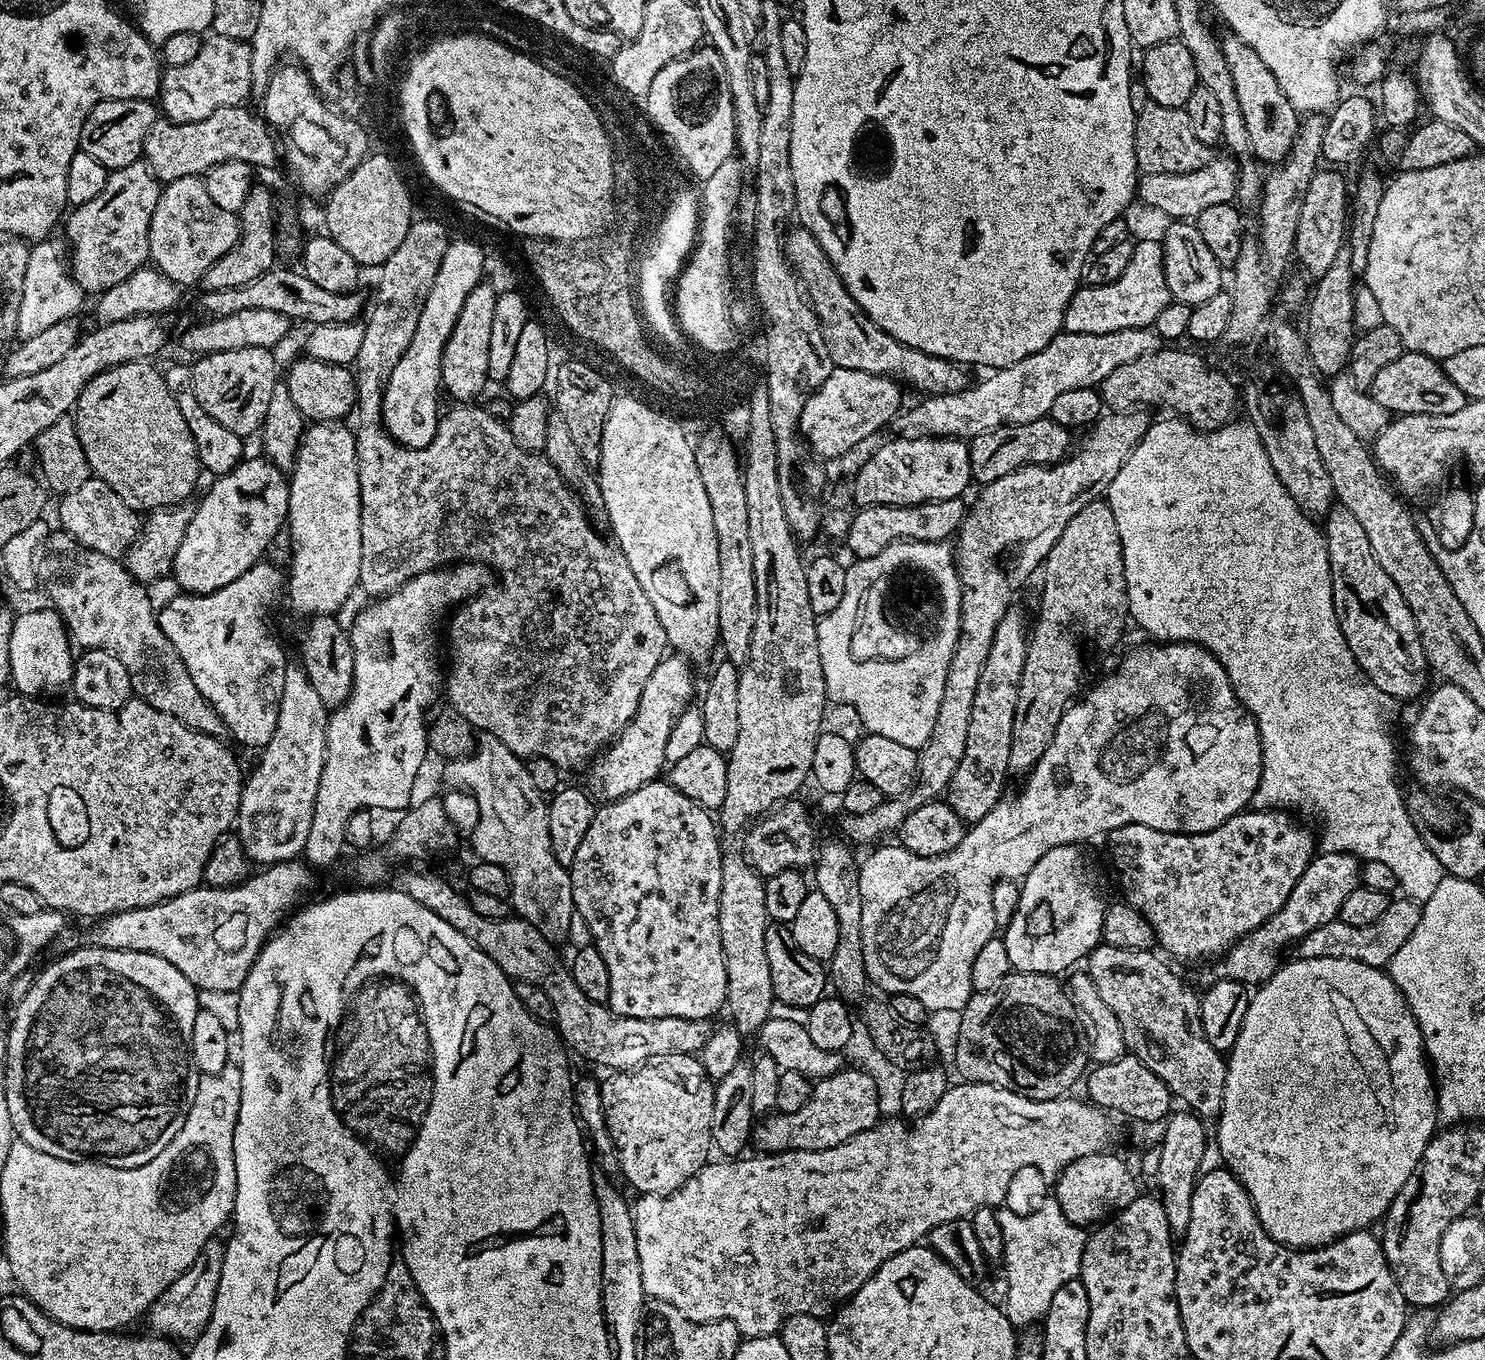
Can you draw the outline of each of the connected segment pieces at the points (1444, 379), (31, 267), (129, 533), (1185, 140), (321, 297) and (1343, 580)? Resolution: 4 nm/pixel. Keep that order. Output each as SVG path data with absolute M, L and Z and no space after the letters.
M1405 350L1394 362L1390 362L1378 375L1370 389L1374 402L1386 406L1396 416L1410 414L1455 414L1469 402L1468 396L1458 390L1456 383L1446 374L1443 363L1421 352Z
M45 238L37 240L28 249L26 278L22 278L22 306L18 306L17 337L33 336L41 330L75 317L83 306L86 294L74 282L70 271L70 256L63 239Z
M90 478L78 486L78 490L63 493L60 504L59 527L69 532L82 546L90 550L98 550L98 554L106 554L117 558L123 557L132 543L140 535L142 527L141 513L136 512L104 480Z
M1149 102L1142 106L1141 113L1136 114L1136 166L1141 173L1186 174L1206 166L1213 158L1213 149L1194 135L1190 118L1183 108L1158 106Z
M273 266L262 278L254 278L246 286L238 286L234 290L218 290L204 292L201 295L200 308L208 318L234 314L238 310L274 310L276 314L287 316L289 321L309 320L309 325L318 324L350 324L357 319L360 311L365 311L364 296L360 290L351 292L331 292L322 290L310 282L299 271L292 268Z
M1334 506L1323 519L1322 531L1330 558L1334 610L1338 618L1338 626L1346 638L1346 646L1350 646L1350 654L1354 654L1358 666L1367 676L1368 681L1378 686L1378 690L1393 696L1398 702L1412 700L1415 696L1423 697L1429 687L1430 672L1428 659L1422 650L1420 631L1414 622L1414 614L1410 606L1406 606L1406 598L1402 598L1402 590L1394 586L1394 578L1390 578L1390 574L1382 570L1378 558L1374 558L1374 546L1370 546L1370 537L1366 535L1362 522L1358 522L1358 518L1350 514L1350 510Z

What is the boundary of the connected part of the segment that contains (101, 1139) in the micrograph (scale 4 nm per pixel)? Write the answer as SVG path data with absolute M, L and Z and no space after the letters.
M83 947L77 952L66 953L61 960L54 961L40 977L37 975L30 990L15 1005L16 1013L13 1014L12 1025L6 1033L6 1102L10 1106L12 1131L19 1139L34 1146L34 1150L42 1150L42 1154L54 1154L54 1158L77 1162L110 1162L115 1168L146 1166L146 1162L150 1162L150 1158L158 1158L158 1154L162 1154L162 1150L169 1146L174 1134L182 1130L182 1122L186 1122L196 1093L197 1081L194 1079L192 1063L192 1031L198 1011L198 990L186 978L186 974L170 966L166 958L158 958L145 952Z

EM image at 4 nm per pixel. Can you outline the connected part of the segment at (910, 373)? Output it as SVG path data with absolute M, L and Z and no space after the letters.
M796 226L785 235L784 257L792 266L797 280L800 281L806 299L811 304L814 314L822 330L822 342L826 342L826 350L830 354L833 365L846 370L862 370L866 374L890 376L897 381L917 388L920 394L937 396L938 394L954 394L969 387L970 379L965 365L954 360L938 358L926 354L922 350L914 350L898 338L890 338L886 330L882 330L854 302L850 290L842 282L838 270L834 270L834 262L826 258L826 250L803 226Z

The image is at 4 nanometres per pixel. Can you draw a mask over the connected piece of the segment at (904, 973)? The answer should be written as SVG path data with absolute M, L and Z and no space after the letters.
M1148 642L1148 645L1146 645L1146 646L1145 646L1145 648L1136 648L1136 649L1134 649L1134 650L1133 650L1133 652L1132 652L1132 653L1130 653L1130 654L1129 654L1129 656L1128 656L1128 657L1126 657L1126 658L1125 658L1125 660L1124 660L1124 661L1122 661L1122 662L1121 662L1121 664L1120 664L1120 665L1118 665L1118 666L1117 666L1117 668L1116 668L1116 673L1114 673L1114 674L1113 674L1113 676L1108 676L1108 677L1106 677L1106 678L1105 678L1105 680L1104 680L1104 681L1102 681L1102 682L1101 682L1101 684L1096 684L1096 685L1094 685L1094 686L1093 686L1093 688L1092 688L1092 689L1090 689L1090 688L1091 688L1091 687L1089 687L1089 688L1088 688L1088 689L1087 689L1087 691L1085 691L1085 692L1084 692L1084 693L1083 693L1083 695L1081 695L1081 696L1080 696L1080 697L1079 697L1079 699L1077 699L1077 700L1076 700L1076 701L1075 701L1075 703L1073 703L1073 705L1072 705L1072 707L1070 707L1070 708L1068 708L1068 709L1066 709L1066 711L1065 711L1065 712L1064 712L1064 717L1063 717L1063 718L1062 718L1062 722L1058 722L1058 730L1054 730L1054 742L1050 742L1050 746L1046 746L1046 754L1042 754L1042 758L1038 758L1038 762L1037 762L1037 763L1036 763L1036 766L1035 766L1035 768L1033 768L1033 769L1032 769L1032 771L1031 771L1031 772L1029 772L1029 773L1028 773L1028 775L1027 775L1027 777L1026 777L1026 779L1025 779L1025 780L1024 780L1024 781L1023 781L1023 783L1021 783L1021 784L1024 784L1024 783L1025 783L1025 784L1024 784L1024 785L1022 785L1022 786L1021 786L1021 788L1020 788L1020 793L1018 793L1018 794L1017 794L1017 796L1012 796L1012 797L1010 797L1010 796L1011 796L1011 795L1009 795L1009 796L1008 796L1008 797L1007 797L1007 798L1002 798L1002 799L1000 799L1000 800L999 800L999 801L998 801L998 802L997 802L997 804L996 804L996 805L995 805L995 806L994 806L994 810L990 810L990 814L986 814L986 818L982 818L982 819L981 819L981 820L980 820L980 821L978 821L978 823L977 823L977 824L974 824L974 825L971 825L971 827L969 827L969 828L968 828L968 829L967 829L967 831L965 831L965 833L964 833L964 837L963 837L963 838L962 838L962 842L958 842L958 846L954 846L954 850L950 850L950 851L949 851L949 852L948 852L948 855L946 855L946 856L919 856L919 855L918 855L918 854L914 854L914 853L913 853L913 852L911 852L911 851L910 851L910 850L906 850L906 849L905 849L905 848L903 848L903 846L895 846L895 847L896 847L896 848L880 848L880 847L877 847L877 848L876 848L876 849L875 849L875 850L872 850L872 851L876 851L876 850L877 850L877 852L872 852L872 853L870 853L870 854L869 854L869 856L868 856L868 857L866 857L866 858L865 858L865 857L863 857L863 860L862 860L862 863L861 863L861 865L860 865L860 889L861 889L861 890L862 890L862 954L863 954L863 955L864 955L864 969L865 969L865 970L866 970L866 971L867 971L867 972L868 972L868 978L869 978L869 981L871 981L871 983L872 983L872 984L873 984L873 985L875 985L875 987L876 987L876 984L877 984L877 986L878 986L878 987L880 987L880 988L885 988L885 990L886 990L886 991L888 991L888 994L910 994L910 995L911 995L911 996L913 996L913 997L914 997L914 998L918 998L918 1002L922 1002L922 1006L926 1006L926 1007L927 1007L927 1008L928 1008L928 1009L930 1009L930 1010L931 1010L931 1011L932 1011L932 1012L933 1012L933 1013L936 1013L936 1012L953 1012L953 1014L956 1014L956 1013L959 1013L959 1012L960 1012L960 1011L961 1011L961 1010L962 1010L962 1009L963 1009L963 1008L964 1008L964 1007L965 1007L965 1006L967 1006L967 1004L968 1004L968 999L969 999L969 998L970 998L970 997L972 997L972 994L973 994L973 990L972 990L972 979L971 979L971 978L970 978L970 970L971 970L971 969L972 969L972 967L973 967L973 966L974 966L974 957L975 957L975 956L977 956L977 955L978 955L978 950L982 950L982 946L986 946L986 942L990 942L990 938L991 938L991 937L992 937L992 936L995 936L995 935L997 935L997 932L998 932L998 925L997 925L997 922L996 922L996 919L995 919L995 918L994 918L994 898L993 898L993 897L992 897L992 895L993 895L993 894L994 894L994 886L995 886L995 885L996 885L996 884L997 884L997 882L999 882L999 880L1015 880L1015 881L1019 881L1019 880L1020 880L1020 879L1021 879L1021 878L1022 878L1022 877L1023 877L1023 876L1025 876L1025 875L1026 875L1026 874L1030 874L1030 870L1034 870L1034 862L1038 862L1038 858L1042 858L1042 854L1046 854L1046 850L1054 850L1054 846L1066 846L1066 845L1067 845L1067 844L1079 844L1079 845L1083 845L1083 844L1084 844L1084 843L1085 843L1085 841L1084 841L1084 840L1092 840L1092 839L1094 839L1094 838L1095 838L1095 836L1100 836L1100 835L1102 835L1102 834L1103 834L1103 832L1104 832L1104 835L1105 835L1105 834L1111 834L1111 833L1112 833L1112 831L1113 831L1113 830L1114 830L1114 829L1116 829L1116 828L1121 828L1121 827L1122 827L1122 826L1126 826L1126 825L1127 825L1127 824L1141 824L1141 825L1142 825L1142 826L1150 826L1150 827L1151 827L1151 828L1153 828L1153 829L1154 829L1154 830L1162 830L1162 831L1163 831L1163 832L1205 832L1205 831L1206 831L1206 830L1214 830L1214 829L1215 829L1215 828L1217 828L1217 827L1218 827L1218 826L1222 826L1222 822L1226 822L1226 821L1227 821L1227 820L1229 820L1229 818L1231 818L1231 817L1232 817L1232 816L1236 816L1236 815L1237 815L1237 814L1239 814L1239 813L1240 813L1240 812L1243 812L1243 811L1245 811L1245 809L1247 809L1247 808L1248 808L1248 807L1249 807L1249 805L1251 805L1251 802L1252 802L1252 795L1254 795L1254 793L1256 793L1256 791L1257 791L1257 790L1258 790L1258 786L1259 786L1259 785L1260 785L1260 779L1261 779L1261 778L1262 778L1262 742L1261 742L1261 741L1260 741L1260 731L1259 731L1259 730L1258 730L1258 726L1257 726L1257 725L1256 725L1256 719L1255 719L1255 718L1253 718L1253 717L1252 717L1252 716L1251 716L1251 714L1250 714L1250 713L1248 713L1248 712L1247 712L1247 711L1246 711L1246 709L1244 709L1244 704L1243 704L1243 702L1242 702L1242 701L1240 701L1240 699L1238 699L1238 698L1237 698L1237 696L1236 696L1236 695L1235 695L1235 694L1234 694L1234 690L1233 690L1233 689L1232 689L1232 687L1231 687L1231 686L1230 686L1230 678L1229 678L1229 677L1228 677L1228 675L1227 675L1227 674L1226 674L1226 670L1225 670L1225 669L1224 669L1224 667L1223 667L1223 666L1222 666L1222 662L1218 662L1218 658L1214 658L1214 654L1210 654L1210 650L1206 650L1206 649L1205 649L1205 648L1200 648L1200 647L1199 647L1199 646L1198 646L1198 645L1197 645L1197 644L1182 644L1182 643L1179 643L1179 642Z

